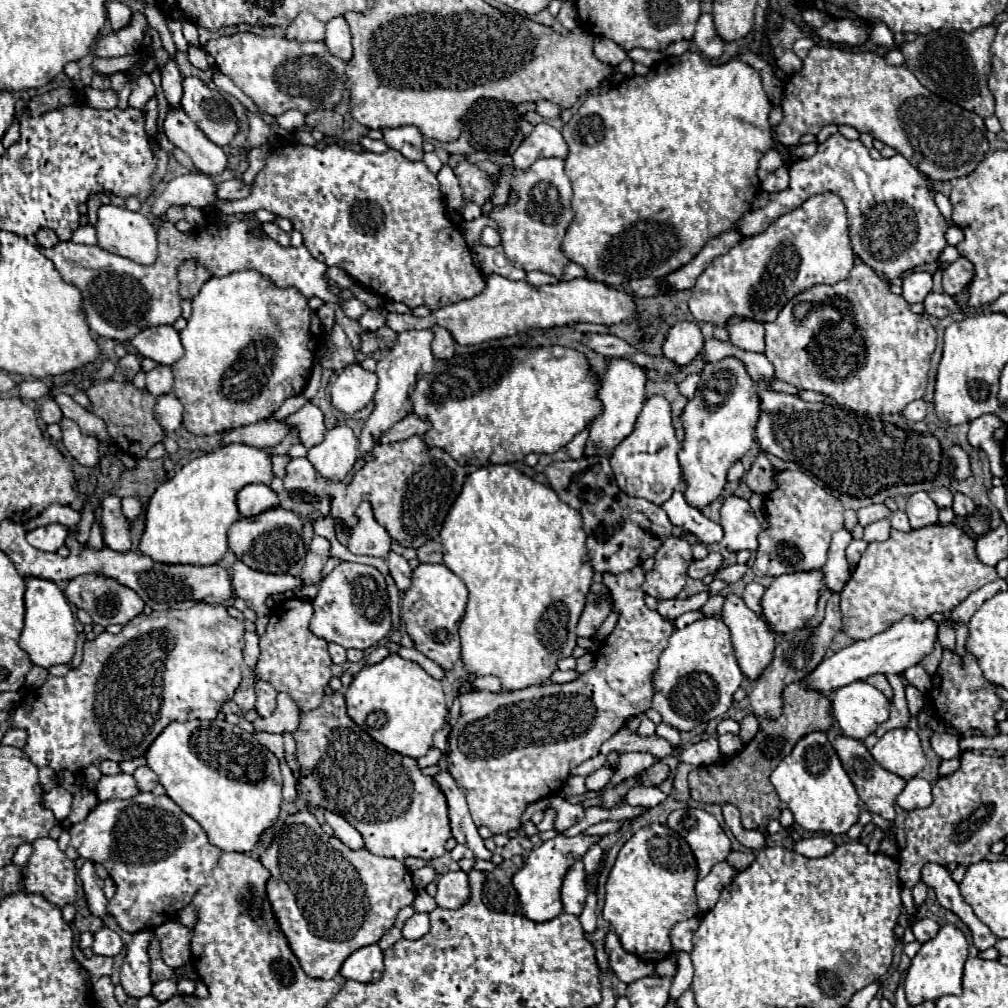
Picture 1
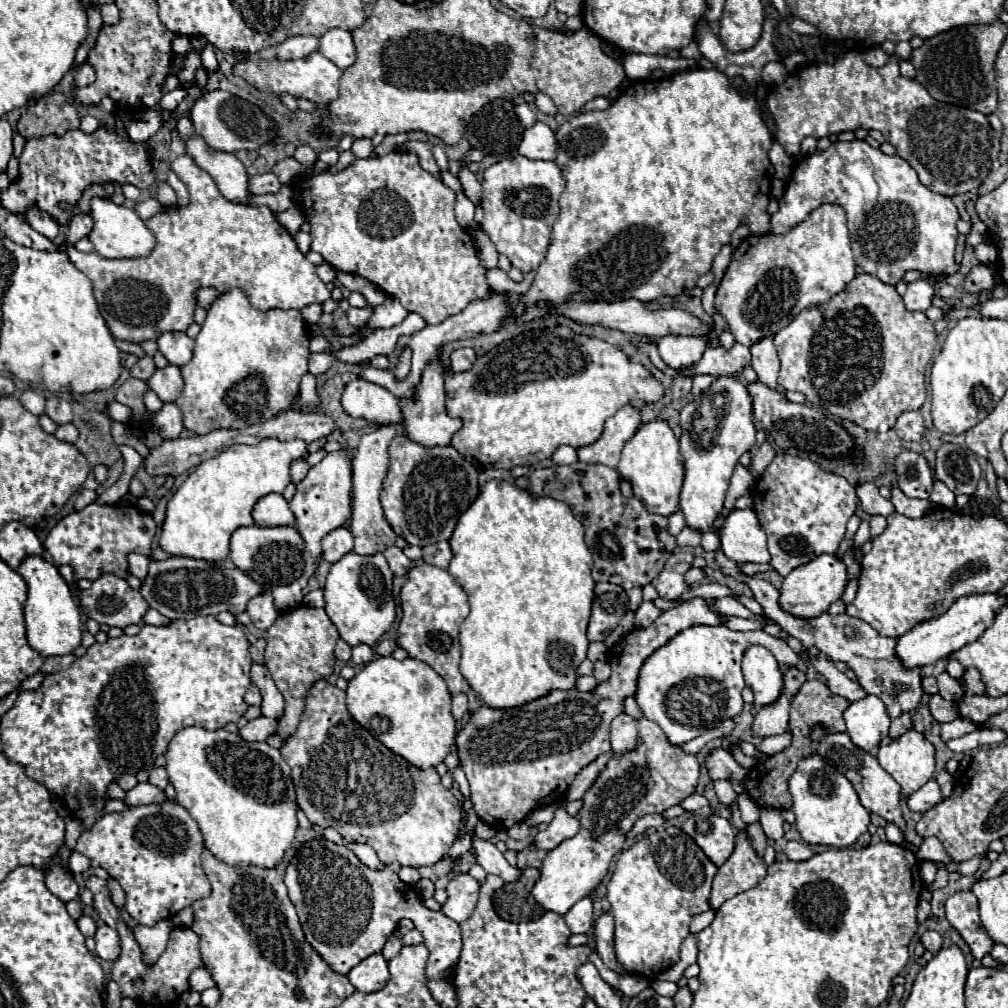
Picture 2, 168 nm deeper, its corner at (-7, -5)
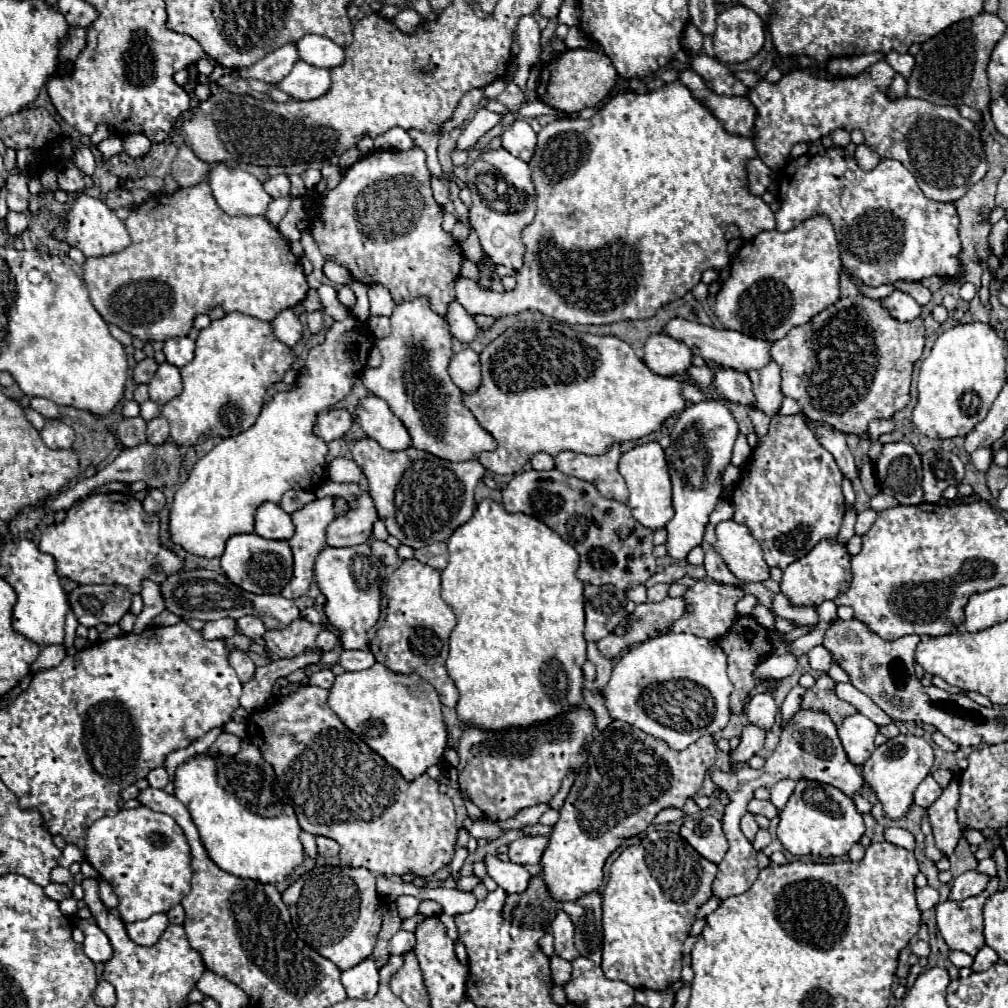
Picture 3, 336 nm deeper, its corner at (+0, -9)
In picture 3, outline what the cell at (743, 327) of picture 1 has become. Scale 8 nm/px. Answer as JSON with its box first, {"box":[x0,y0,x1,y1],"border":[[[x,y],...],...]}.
{"box":[748,360,782,416],"border":[[[770,360],[764,368],[758,370],[750,370],[748,372],[750,380],[752,380],[752,390],[756,396],[756,404],[758,408],[772,416],[778,412],[780,402],[782,402],[782,390],[780,390],[780,368],[774,360]]]}

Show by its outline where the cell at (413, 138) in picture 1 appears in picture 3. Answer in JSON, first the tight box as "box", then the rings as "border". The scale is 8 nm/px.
{"box":[430,176,448,206],"border":[[[432,176],[432,178],[430,178],[430,186],[432,186],[432,192],[434,192],[436,202],[438,202],[440,206],[444,206],[444,204],[448,202],[448,186],[446,186],[446,182],[442,182],[440,178]]]}

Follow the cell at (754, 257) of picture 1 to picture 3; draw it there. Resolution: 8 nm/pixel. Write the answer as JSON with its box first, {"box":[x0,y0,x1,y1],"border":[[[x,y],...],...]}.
{"box":[714,214,840,342],"border":[[[818,214],[790,232],[762,232],[744,242],[732,256],[730,276],[716,294],[714,312],[724,328],[750,338],[776,342],[792,326],[812,320],[814,314],[840,298],[840,248],[828,216]]]}

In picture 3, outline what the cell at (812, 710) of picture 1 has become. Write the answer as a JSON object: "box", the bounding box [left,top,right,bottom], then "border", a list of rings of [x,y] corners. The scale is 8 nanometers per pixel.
{"box":[800,674,856,726],"border":[[[822,674],[816,684],[806,690],[806,694],[802,696],[802,702],[800,702],[800,708],[808,708],[808,710],[816,710],[816,712],[826,712],[830,716],[830,720],[840,726],[840,722],[854,714],[856,708],[850,706],[848,702],[840,700],[836,694],[834,694],[834,680],[828,676],[828,674]]]}

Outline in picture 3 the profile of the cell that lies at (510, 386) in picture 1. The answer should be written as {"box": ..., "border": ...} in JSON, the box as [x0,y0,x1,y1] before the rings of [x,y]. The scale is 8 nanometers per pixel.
{"box":[462,320,686,474],"border":[[[522,320],[522,322],[516,322],[514,326],[510,326],[504,334],[500,334],[494,342],[490,342],[482,354],[480,354],[480,364],[482,364],[482,382],[478,386],[476,392],[470,392],[470,394],[464,394],[462,402],[464,406],[474,414],[474,418],[478,420],[478,424],[492,434],[492,438],[496,440],[496,450],[492,452],[484,452],[482,456],[478,454],[476,458],[480,462],[484,462],[486,470],[494,472],[494,474],[518,474],[522,472],[524,464],[532,460],[534,454],[538,452],[548,452],[552,456],[564,452],[564,450],[570,450],[570,452],[580,452],[580,454],[604,454],[608,450],[608,446],[612,442],[624,442],[624,440],[638,440],[654,430],[660,430],[662,428],[662,422],[666,418],[670,418],[674,412],[680,412],[684,410],[686,406],[686,400],[682,398],[680,394],[680,384],[668,376],[658,376],[654,372],[650,372],[646,368],[646,364],[634,354],[634,350],[622,342],[620,338],[616,336],[592,336],[592,334],[582,334],[582,332],[576,332],[572,330],[568,324],[560,324],[560,322],[552,322],[552,320]]]}

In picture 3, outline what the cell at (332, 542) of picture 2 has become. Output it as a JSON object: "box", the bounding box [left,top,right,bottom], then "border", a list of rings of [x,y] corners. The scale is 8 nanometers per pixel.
{"box":[326,490,378,548],"border":[[[364,490],[362,496],[352,506],[358,506],[358,508],[350,510],[346,516],[338,516],[328,526],[328,532],[326,532],[328,546],[344,548],[344,546],[358,546],[368,542],[372,524],[378,518],[374,510],[374,502],[370,494]]]}

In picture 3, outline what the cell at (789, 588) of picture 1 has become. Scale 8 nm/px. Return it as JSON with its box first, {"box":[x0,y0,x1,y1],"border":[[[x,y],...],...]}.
{"box":[780,542,852,606],"border":[[[820,542],[820,546],[814,546],[804,558],[792,562],[782,572],[780,590],[790,600],[792,606],[820,606],[824,600],[834,600],[840,592],[848,590],[852,580],[850,572],[850,554],[846,546],[840,546],[838,542]]]}

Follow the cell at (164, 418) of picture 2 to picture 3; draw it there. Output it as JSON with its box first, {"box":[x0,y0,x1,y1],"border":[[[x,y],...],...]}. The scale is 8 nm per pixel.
{"box":[146,416,170,444],"border":[[[156,416],[154,420],[150,420],[146,428],[146,436],[148,436],[148,442],[152,444],[164,444],[170,438],[170,428],[168,428],[166,418]]]}

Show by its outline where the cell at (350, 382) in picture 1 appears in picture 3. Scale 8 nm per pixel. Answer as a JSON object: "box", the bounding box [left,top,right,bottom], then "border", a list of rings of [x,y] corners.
{"box":[354,394,410,450],"border":[[[368,394],[358,400],[354,416],[362,430],[386,450],[404,450],[410,446],[410,436],[404,424],[392,414],[386,400]]]}

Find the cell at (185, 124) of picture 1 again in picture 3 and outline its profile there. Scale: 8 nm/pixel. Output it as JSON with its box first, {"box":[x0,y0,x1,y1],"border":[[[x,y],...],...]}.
{"box":[208,164,272,216],"border":[[[214,164],[210,168],[208,184],[218,206],[230,216],[264,216],[272,200],[256,176],[226,164]]]}

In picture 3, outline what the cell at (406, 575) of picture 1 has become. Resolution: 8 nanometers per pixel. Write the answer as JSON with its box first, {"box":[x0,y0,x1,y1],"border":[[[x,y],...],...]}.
{"box":[370,542,398,566],"border":[[[374,542],[370,548],[372,548],[372,554],[376,554],[386,566],[396,566],[398,564],[398,554],[396,554],[396,550],[390,544]]]}

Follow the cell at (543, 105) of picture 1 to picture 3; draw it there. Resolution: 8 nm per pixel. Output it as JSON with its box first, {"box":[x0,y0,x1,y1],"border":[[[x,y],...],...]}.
{"box":[514,16,540,90],"border":[[[522,16],[518,20],[518,40],[520,40],[520,52],[514,58],[518,62],[514,82],[516,86],[520,86],[520,90],[526,90],[530,68],[532,64],[538,62],[538,56],[540,56],[540,28],[534,16]]]}

